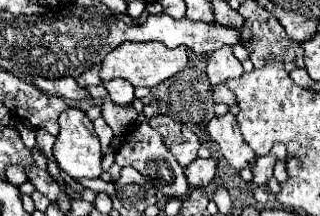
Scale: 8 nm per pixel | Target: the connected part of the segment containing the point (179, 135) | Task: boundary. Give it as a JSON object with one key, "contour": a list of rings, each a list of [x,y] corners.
{"contour":[[[165,115],[151,117],[149,125],[159,131],[165,147],[175,155],[175,159],[179,161],[181,167],[187,167],[191,161],[197,159],[199,139],[189,127],[173,121],[171,117],[165,117]]]}

